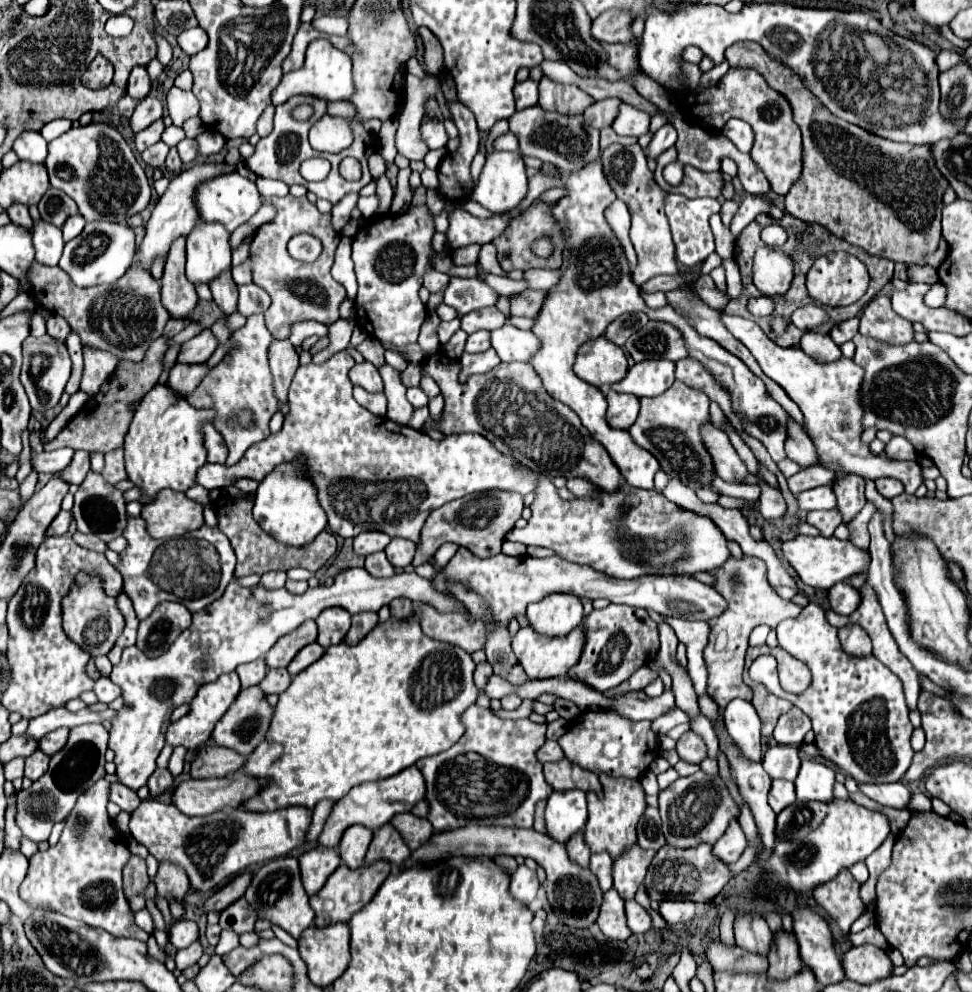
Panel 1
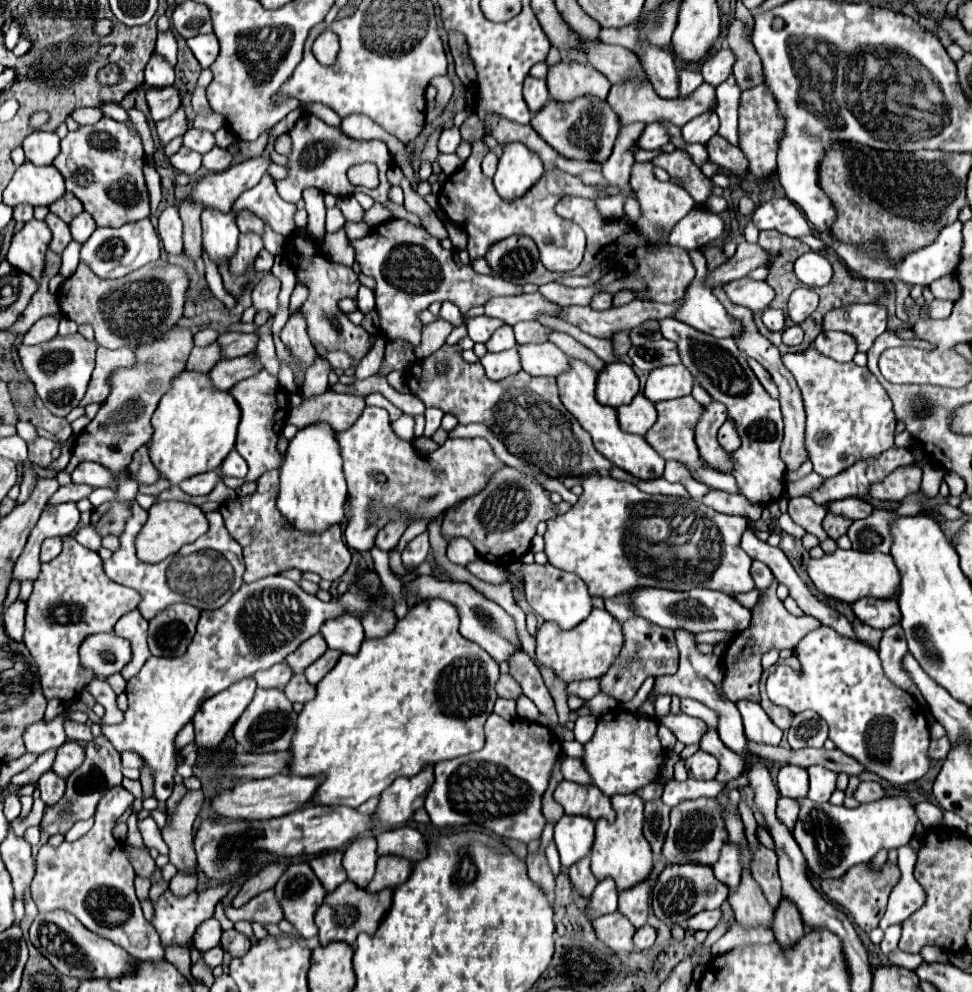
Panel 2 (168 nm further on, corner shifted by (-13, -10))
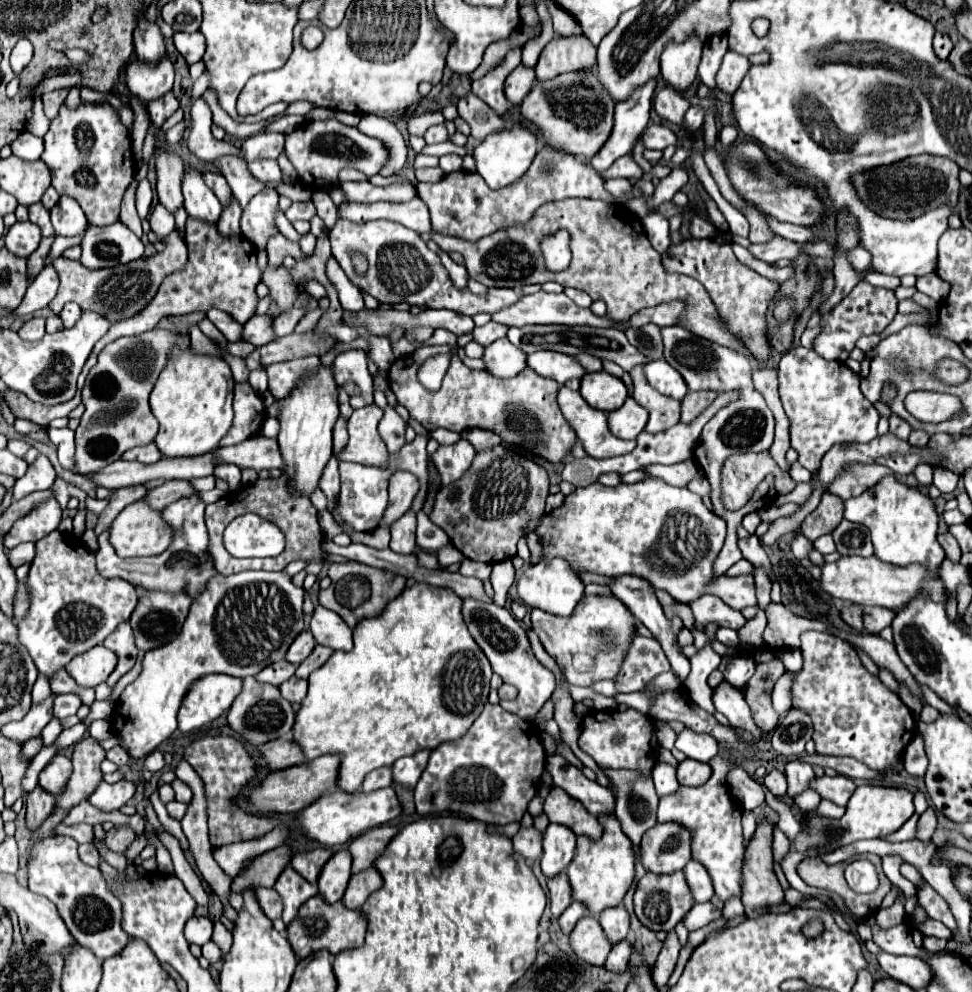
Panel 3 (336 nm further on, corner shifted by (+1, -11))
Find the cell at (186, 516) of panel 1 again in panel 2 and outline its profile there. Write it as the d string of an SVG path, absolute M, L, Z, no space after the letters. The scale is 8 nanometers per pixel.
M154 502L148 510L148 522L140 530L136 538L136 554L142 562L160 562L170 554L176 554L184 544L194 542L202 534L208 532L208 520L206 514L186 502Z

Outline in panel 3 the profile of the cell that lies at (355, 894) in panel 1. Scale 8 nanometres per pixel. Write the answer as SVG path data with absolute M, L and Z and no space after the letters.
M320 895L308 899L300 909L298 917L286 927L288 931L288 941L296 953L298 959L304 959L312 955L314 951L328 949L332 955L344 951L344 949L356 949L364 945L364 933L366 933L366 921L360 911L346 909L340 901L334 905L322 903L324 899Z

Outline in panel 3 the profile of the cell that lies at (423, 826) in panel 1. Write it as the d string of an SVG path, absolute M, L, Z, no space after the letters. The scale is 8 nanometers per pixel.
M382 825L382 827L374 827L374 829L358 835L348 847L348 851L352 855L352 873L372 867L372 863L382 855L382 851L386 849L386 845L390 843L390 839L396 833L398 833L396 827Z

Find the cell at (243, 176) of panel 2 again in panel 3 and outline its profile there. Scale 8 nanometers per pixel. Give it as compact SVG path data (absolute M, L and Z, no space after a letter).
M258 133L254 137L248 137L242 143L242 151L246 155L246 163L254 159L276 159L284 151L284 139L286 133Z

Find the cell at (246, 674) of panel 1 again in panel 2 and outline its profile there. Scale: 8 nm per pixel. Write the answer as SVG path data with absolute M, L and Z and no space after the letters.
M282 662L282 664L276 664L264 672L256 672L254 674L254 680L260 688L284 688L288 684L288 680L292 678L292 670Z

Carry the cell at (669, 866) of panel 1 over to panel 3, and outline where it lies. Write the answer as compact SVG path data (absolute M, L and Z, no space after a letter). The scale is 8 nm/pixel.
M682 871L670 873L670 875L656 875L656 873L646 873L634 893L634 913L640 919L642 925L646 925L650 931L672 931L678 921L684 919L684 915L690 911L694 905L690 897L690 889L686 885L686 879Z

